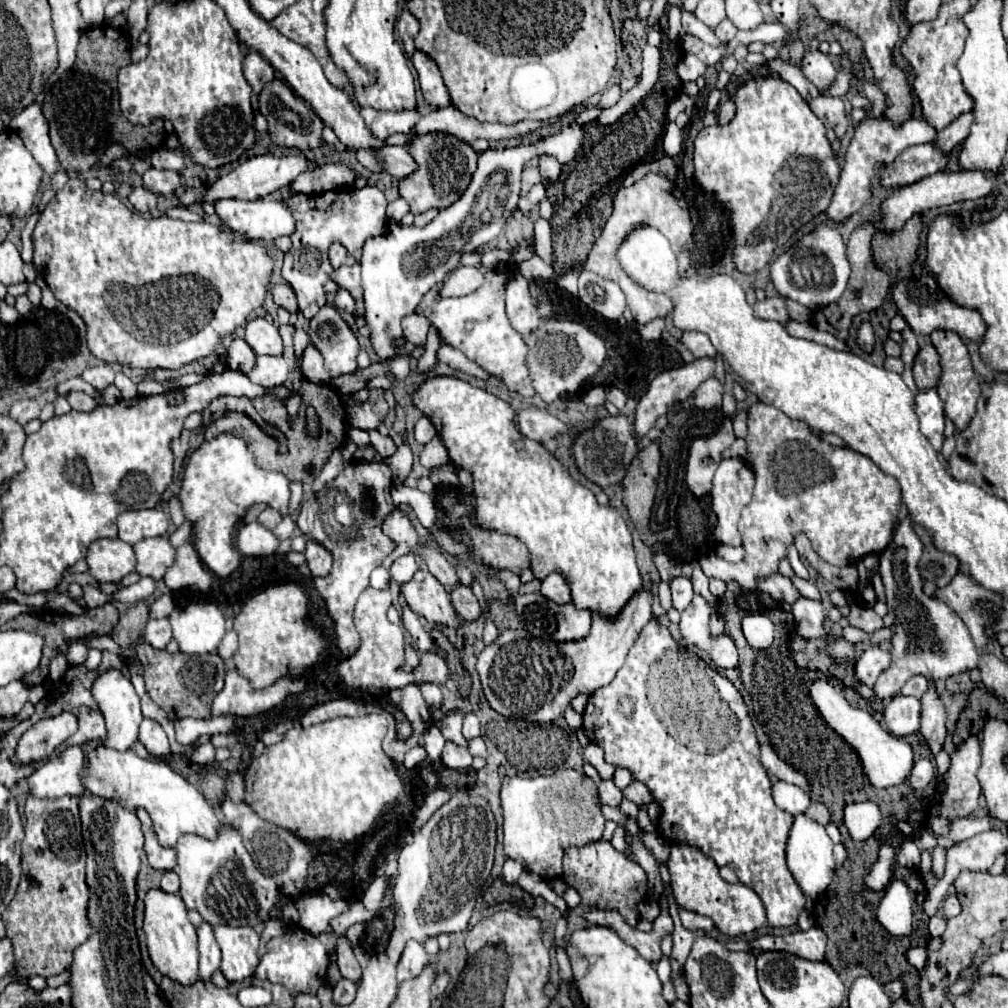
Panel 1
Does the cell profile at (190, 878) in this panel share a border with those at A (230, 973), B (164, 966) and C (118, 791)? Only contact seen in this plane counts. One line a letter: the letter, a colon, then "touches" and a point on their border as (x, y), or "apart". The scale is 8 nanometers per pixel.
A: touches (234, 925)
B: touches (183, 902)
C: touches (200, 836)

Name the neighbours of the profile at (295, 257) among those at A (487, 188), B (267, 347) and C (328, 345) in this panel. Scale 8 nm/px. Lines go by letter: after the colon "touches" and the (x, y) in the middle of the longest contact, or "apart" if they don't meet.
A: touches (360, 266)
B: apart
C: touches (315, 310)

